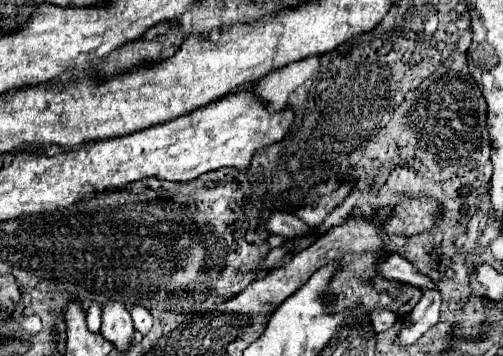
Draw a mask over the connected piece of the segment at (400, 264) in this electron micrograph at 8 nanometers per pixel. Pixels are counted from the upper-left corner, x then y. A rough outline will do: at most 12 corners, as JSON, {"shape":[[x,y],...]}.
{"shape":[[398,252],[378,266],[382,276],[436,290],[422,274]]}

